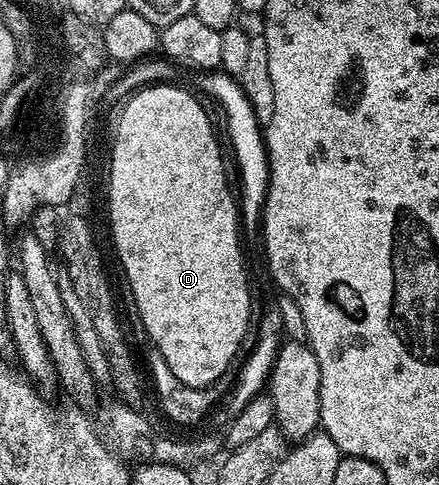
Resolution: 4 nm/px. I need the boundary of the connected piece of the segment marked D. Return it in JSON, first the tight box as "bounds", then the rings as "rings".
{"bounds":[107,83,251,388],"rings":[[[175,83],[148,84],[142,96],[129,96],[122,106],[123,116],[113,129],[115,142],[111,145],[111,186],[107,189],[107,201],[111,204],[111,237],[115,240],[115,253],[123,264],[123,273],[131,284],[139,317],[153,341],[152,346],[165,359],[173,375],[185,386],[210,388],[231,368],[231,361],[240,349],[251,319],[251,293],[249,279],[243,270],[243,253],[239,250],[241,213],[237,208],[237,197],[227,186],[227,173],[223,170],[223,157],[219,154],[219,141],[211,130],[211,121],[199,101],[187,89],[178,89]]]}

